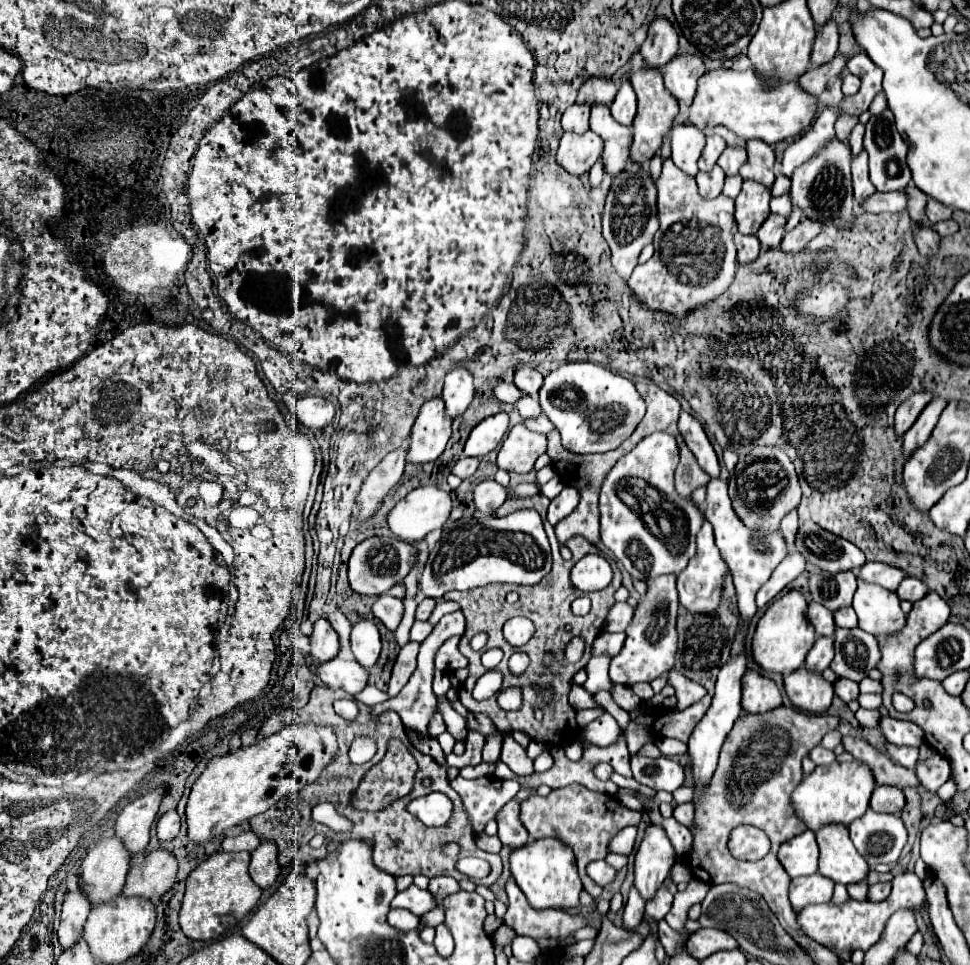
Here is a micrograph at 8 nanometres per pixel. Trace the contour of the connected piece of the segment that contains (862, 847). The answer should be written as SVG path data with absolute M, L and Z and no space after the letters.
M873 809L849 825L851 841L855 849L863 855L869 867L877 863L895 863L901 849L907 843L907 829L899 815L885 815Z

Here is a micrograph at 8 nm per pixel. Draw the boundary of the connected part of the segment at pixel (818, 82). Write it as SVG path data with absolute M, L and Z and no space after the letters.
M837 53L827 65L821 65L821 67L815 67L815 69L803 73L801 79L799 79L799 85L801 85L807 93L811 93L811 95L821 95L821 93L825 91L827 83L829 83L833 77L837 77L839 71L843 71L845 63L847 63L847 55Z

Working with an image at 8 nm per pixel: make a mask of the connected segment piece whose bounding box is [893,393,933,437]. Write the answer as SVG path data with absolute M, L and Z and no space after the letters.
M915 393L907 401L903 401L903 405L899 405L895 413L895 425L893 425L897 437L903 437L907 429L911 429L911 425L917 421L917 417L921 415L921 411L931 399L933 399L931 393Z

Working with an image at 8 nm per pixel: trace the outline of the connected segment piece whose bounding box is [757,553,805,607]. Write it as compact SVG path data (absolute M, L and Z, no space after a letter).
M789 553L779 567L773 571L771 579L759 589L757 593L757 607L765 607L785 585L789 585L797 575L801 575L805 569L805 559L801 553Z

